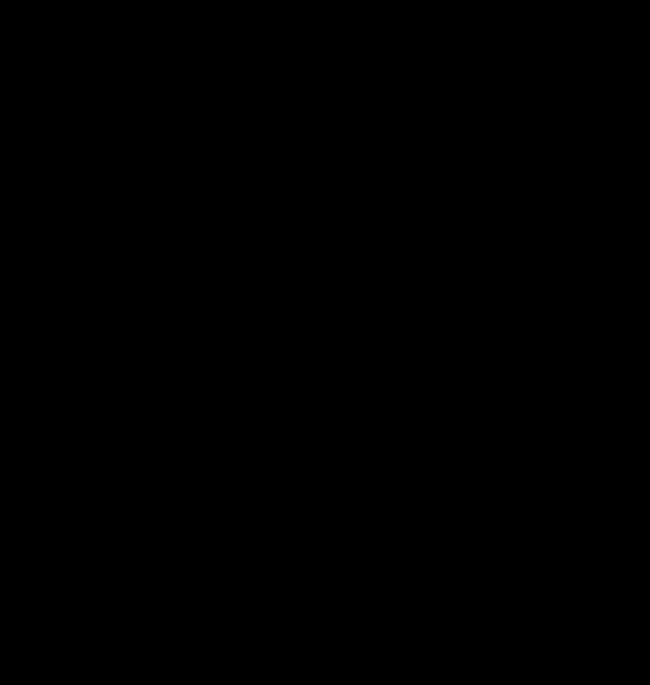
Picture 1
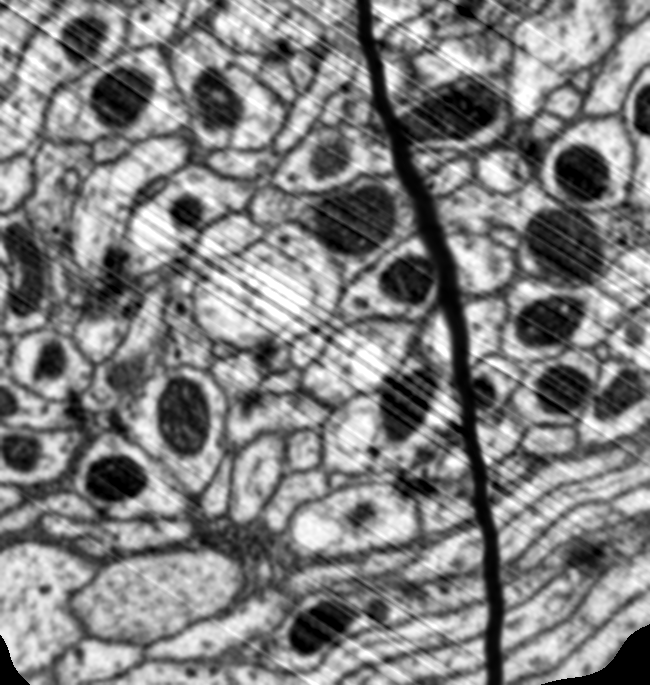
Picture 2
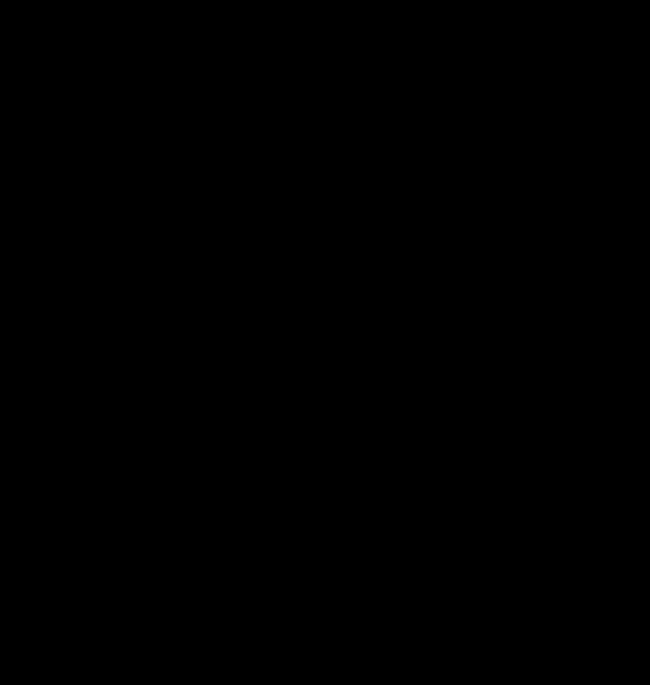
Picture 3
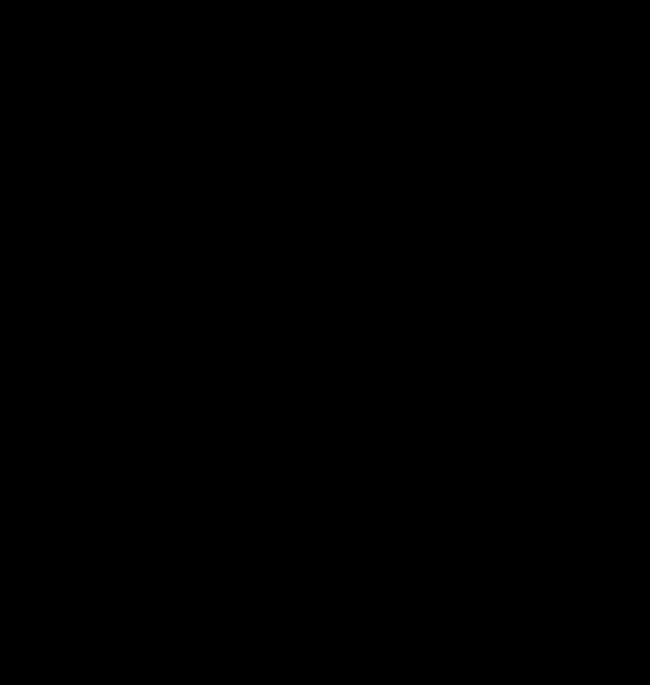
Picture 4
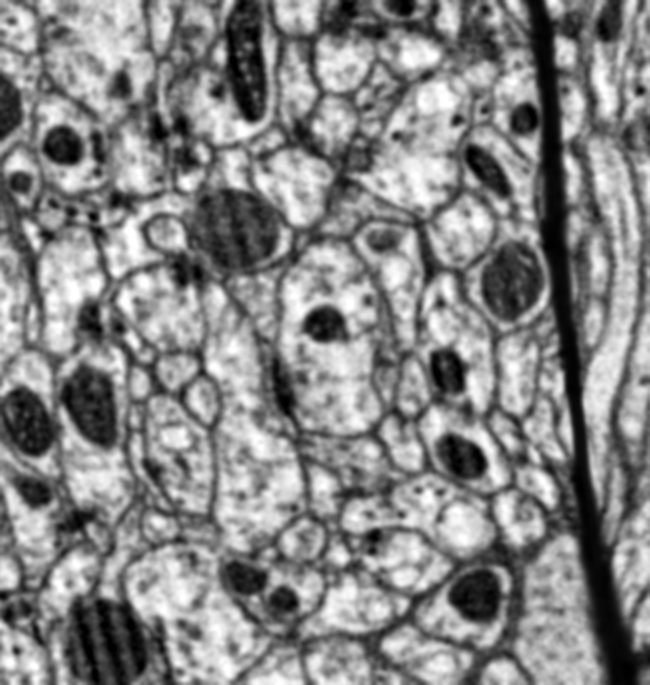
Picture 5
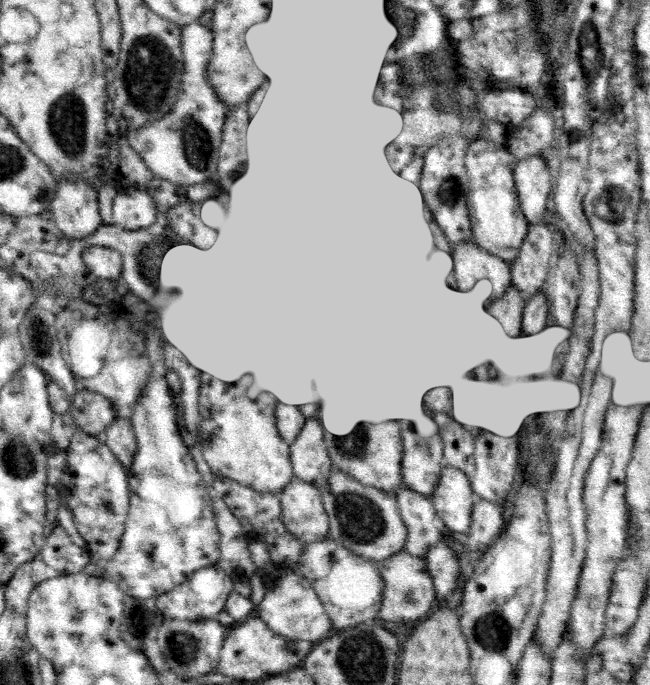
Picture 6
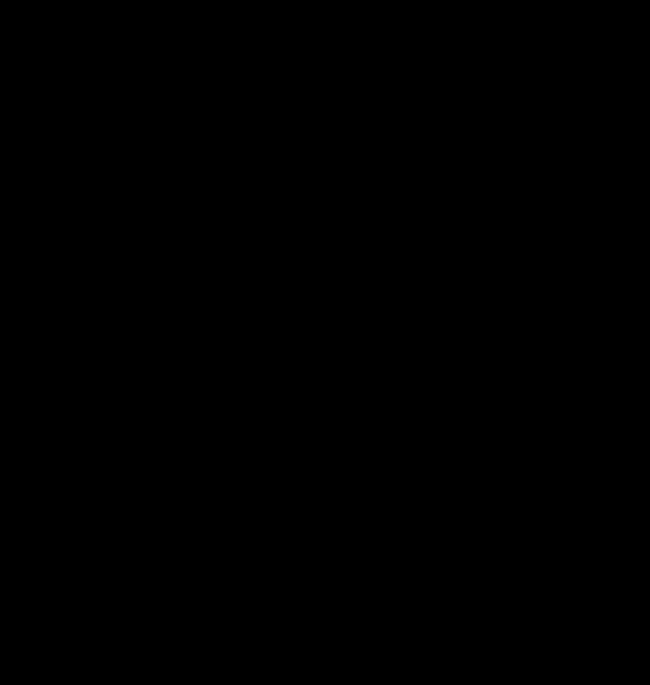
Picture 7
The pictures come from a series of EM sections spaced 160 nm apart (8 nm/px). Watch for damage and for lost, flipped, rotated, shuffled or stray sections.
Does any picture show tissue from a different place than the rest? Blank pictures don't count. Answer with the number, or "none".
none

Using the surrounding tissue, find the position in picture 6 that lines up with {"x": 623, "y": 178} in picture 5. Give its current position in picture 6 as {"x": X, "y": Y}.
{"x": 589, "y": 243}

